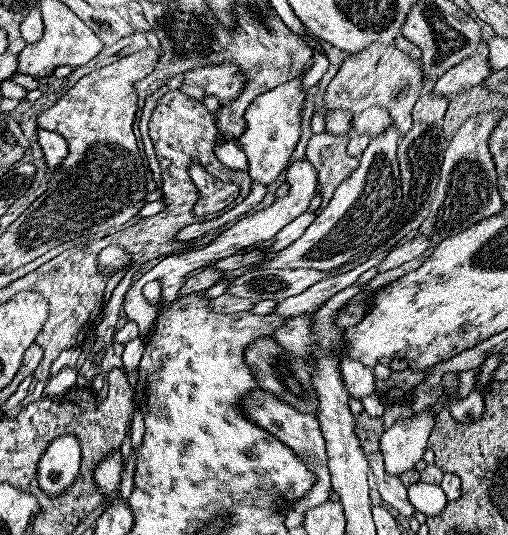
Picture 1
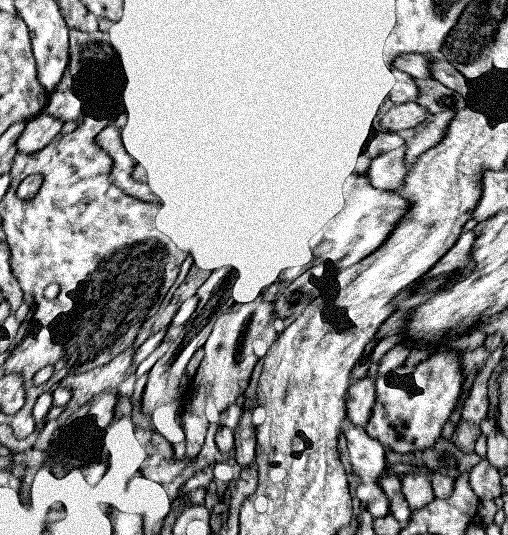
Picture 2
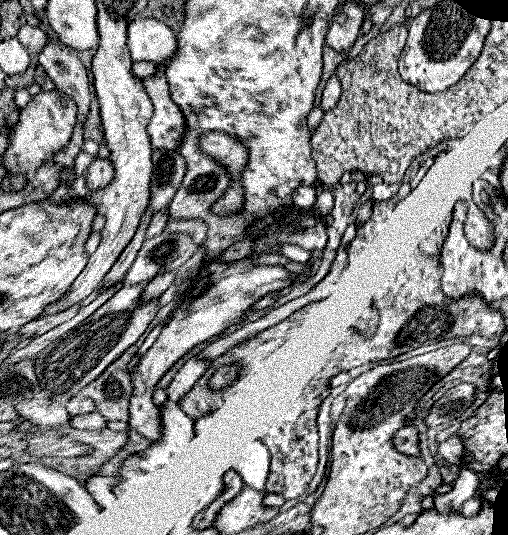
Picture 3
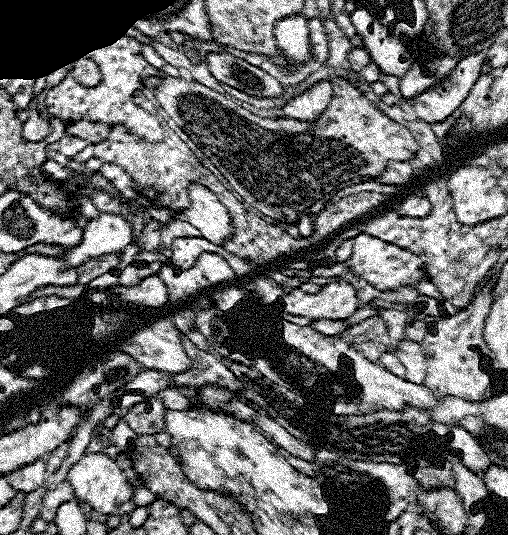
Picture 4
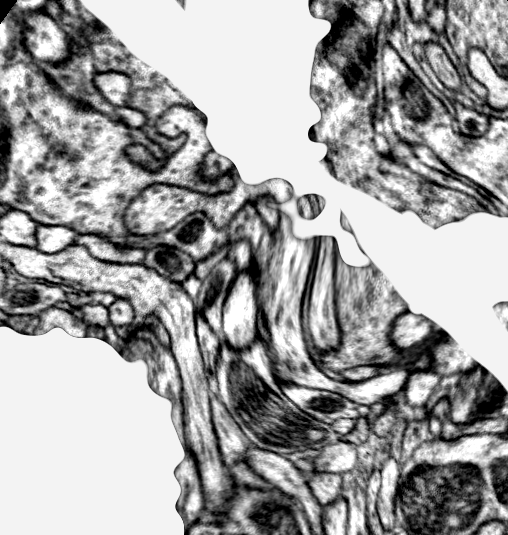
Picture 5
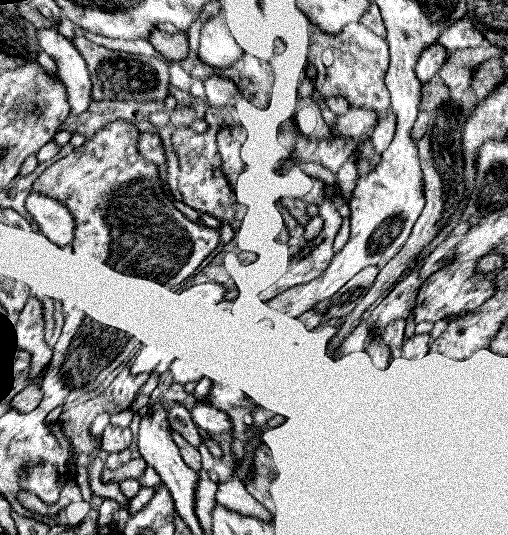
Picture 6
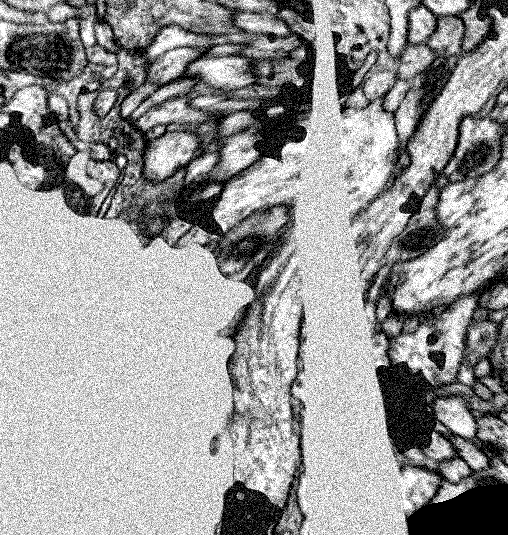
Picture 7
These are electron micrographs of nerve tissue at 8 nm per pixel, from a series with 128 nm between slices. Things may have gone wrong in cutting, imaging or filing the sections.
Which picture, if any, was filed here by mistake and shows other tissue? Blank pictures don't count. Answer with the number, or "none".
none

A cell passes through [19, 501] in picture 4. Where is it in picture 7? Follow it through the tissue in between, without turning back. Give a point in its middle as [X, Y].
[472, 456]

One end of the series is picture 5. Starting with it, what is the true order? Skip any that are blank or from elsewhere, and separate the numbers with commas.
5, 3, 1, 4, 6, 7, 2

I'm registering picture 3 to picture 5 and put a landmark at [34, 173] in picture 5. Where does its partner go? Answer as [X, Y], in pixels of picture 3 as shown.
[223, 44]

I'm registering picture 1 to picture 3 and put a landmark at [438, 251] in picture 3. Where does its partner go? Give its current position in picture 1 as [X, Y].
[36, 348]

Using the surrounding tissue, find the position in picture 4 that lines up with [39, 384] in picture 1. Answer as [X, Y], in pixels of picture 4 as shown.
[82, 163]

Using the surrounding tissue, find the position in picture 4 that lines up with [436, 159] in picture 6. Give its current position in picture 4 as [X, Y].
[374, 427]

